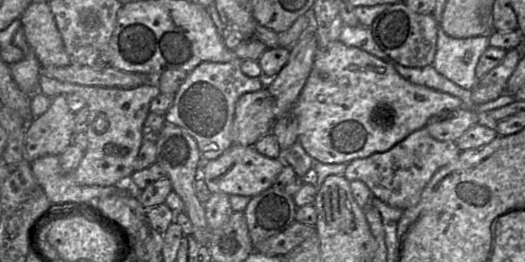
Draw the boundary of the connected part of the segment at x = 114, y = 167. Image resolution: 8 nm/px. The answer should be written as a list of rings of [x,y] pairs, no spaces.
[[[40,75],[39,92],[50,98],[78,94],[86,100],[87,107],[94,114],[93,126],[88,126],[86,131],[88,147],[74,172],[74,179],[78,185],[111,187],[121,186],[129,181],[143,143],[143,125],[150,113],[151,102],[161,93],[157,84],[141,85],[131,89],[90,87],[64,83]]]

